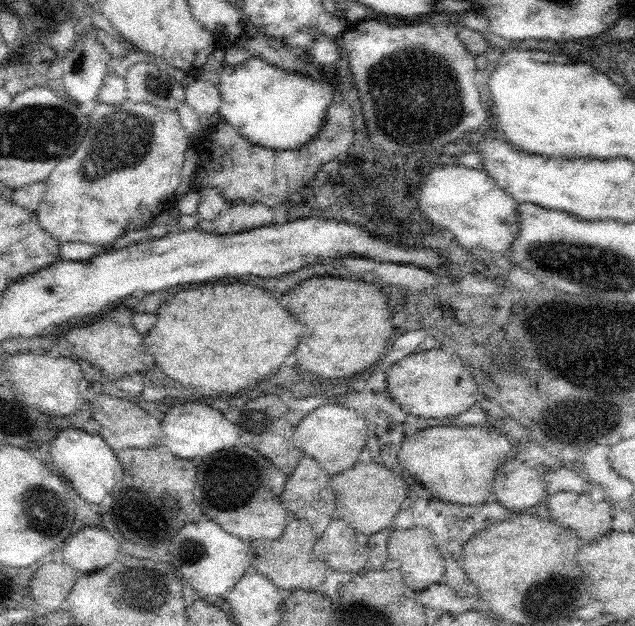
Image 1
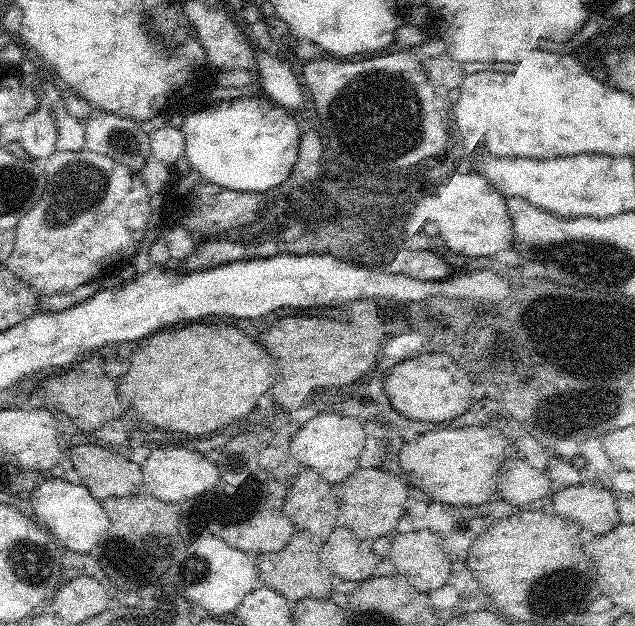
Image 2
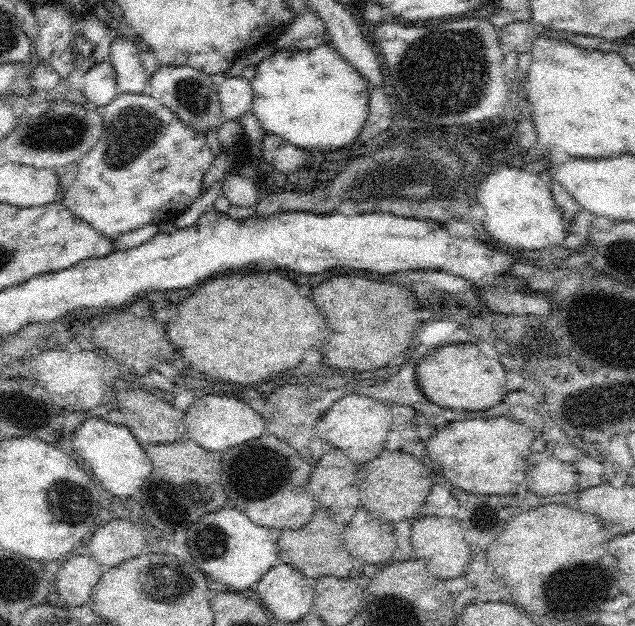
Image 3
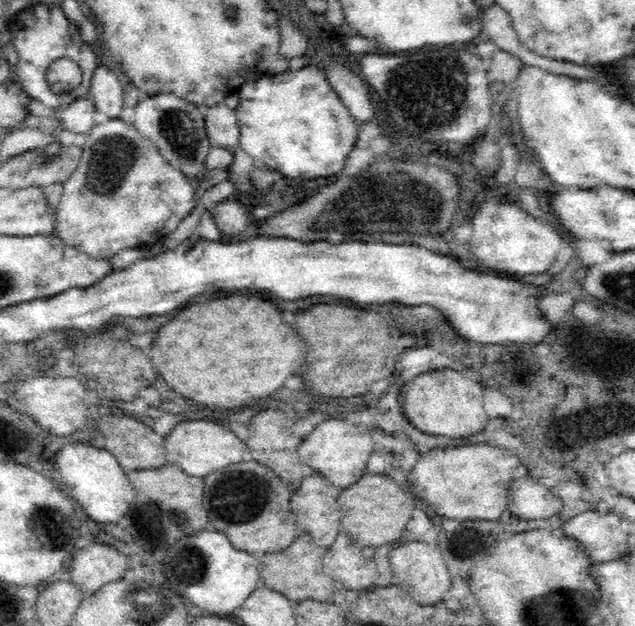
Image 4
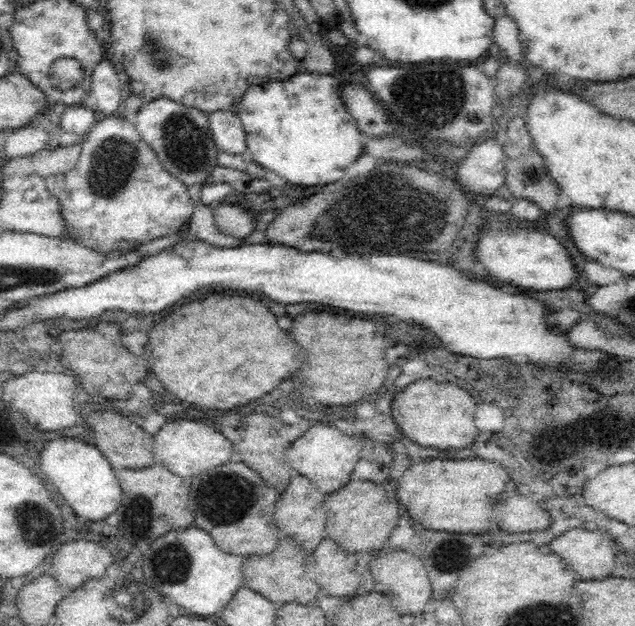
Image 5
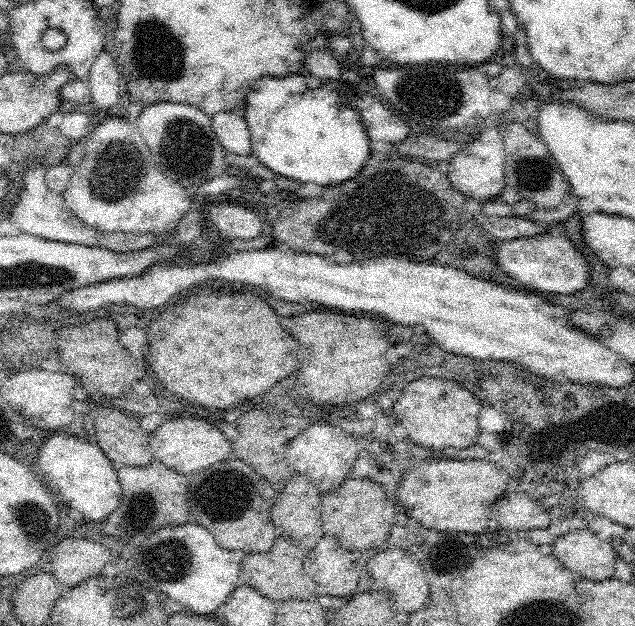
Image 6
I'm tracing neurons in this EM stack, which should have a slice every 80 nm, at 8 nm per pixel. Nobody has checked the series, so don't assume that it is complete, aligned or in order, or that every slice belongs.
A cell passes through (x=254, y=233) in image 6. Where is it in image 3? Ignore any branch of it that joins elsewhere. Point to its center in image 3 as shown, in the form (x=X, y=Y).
(x=242, y=191)

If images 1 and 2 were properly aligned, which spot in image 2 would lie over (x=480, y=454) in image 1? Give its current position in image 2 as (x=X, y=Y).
(x=480, y=455)

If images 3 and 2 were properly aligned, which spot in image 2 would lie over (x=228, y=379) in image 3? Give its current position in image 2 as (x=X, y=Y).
(x=180, y=428)

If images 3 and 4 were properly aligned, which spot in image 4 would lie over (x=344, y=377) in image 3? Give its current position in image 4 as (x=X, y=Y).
(x=326, y=404)

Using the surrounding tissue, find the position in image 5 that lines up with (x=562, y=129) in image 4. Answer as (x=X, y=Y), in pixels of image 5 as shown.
(x=563, y=145)

